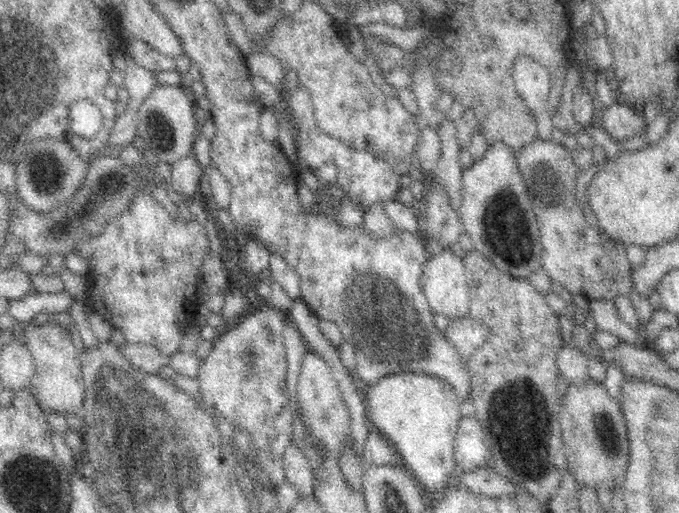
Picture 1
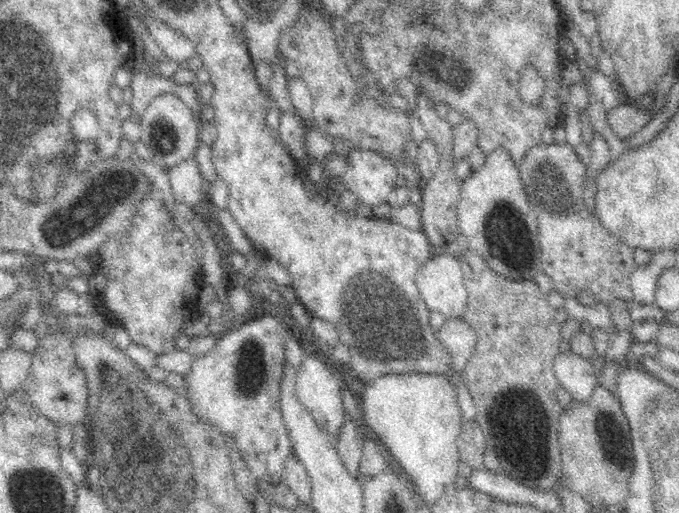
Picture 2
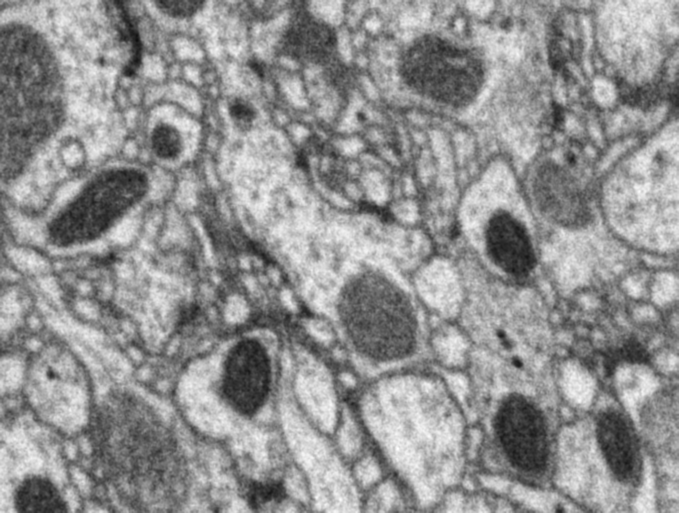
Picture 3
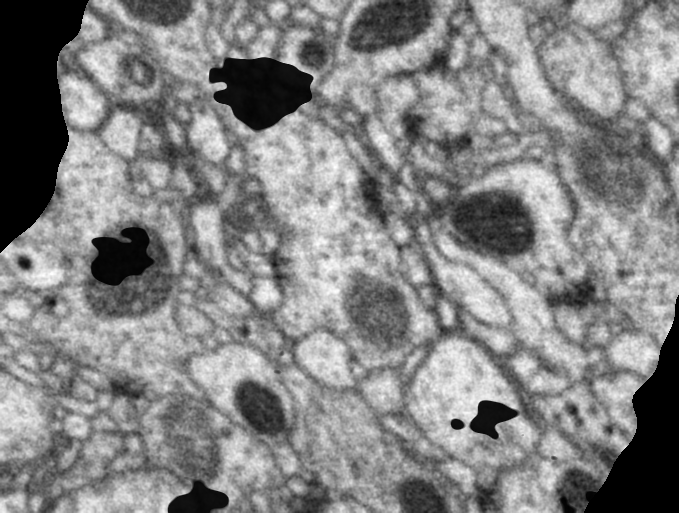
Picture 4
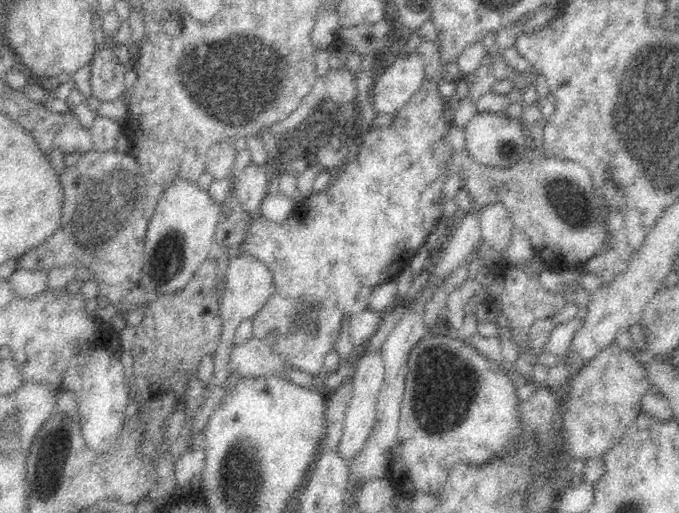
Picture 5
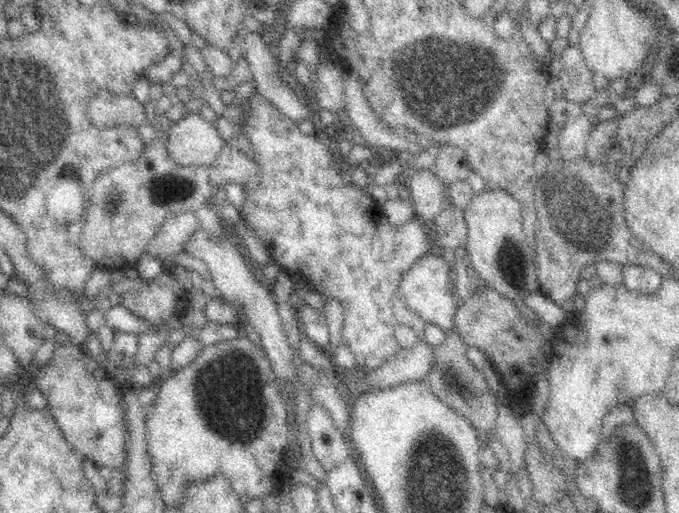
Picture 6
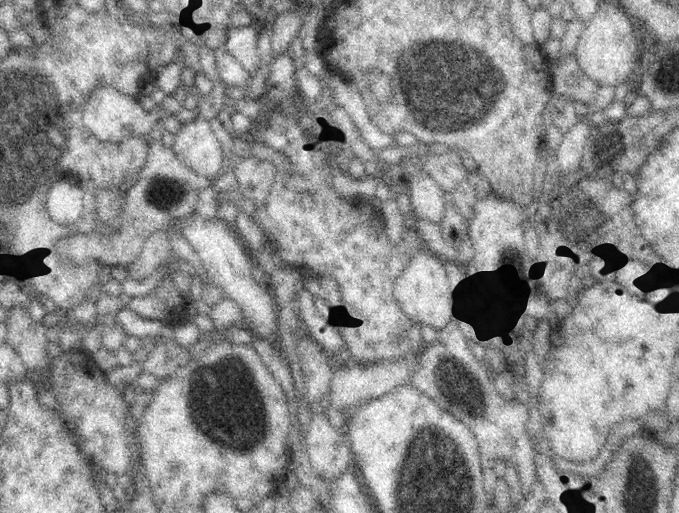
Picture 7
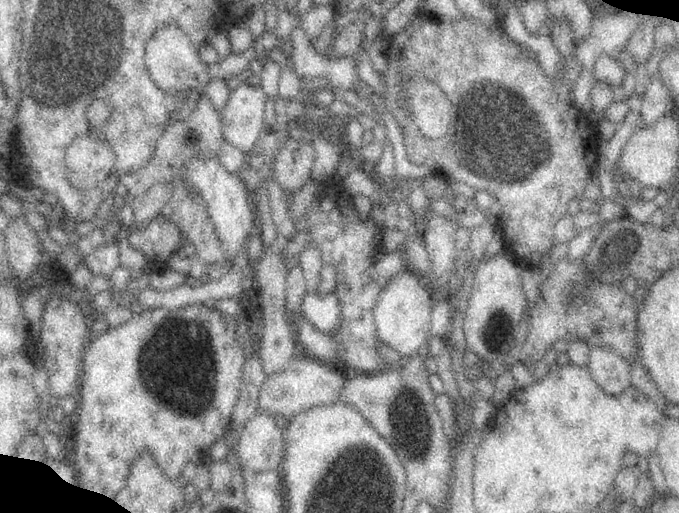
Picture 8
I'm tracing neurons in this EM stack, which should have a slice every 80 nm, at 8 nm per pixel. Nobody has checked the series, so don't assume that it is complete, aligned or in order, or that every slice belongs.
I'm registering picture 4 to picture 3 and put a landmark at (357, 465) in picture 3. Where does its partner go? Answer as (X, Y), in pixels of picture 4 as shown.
(519, 362)

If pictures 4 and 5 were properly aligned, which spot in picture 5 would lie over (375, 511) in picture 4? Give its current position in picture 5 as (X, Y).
(125, 399)

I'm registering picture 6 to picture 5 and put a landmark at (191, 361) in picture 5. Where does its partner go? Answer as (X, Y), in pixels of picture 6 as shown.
(487, 361)

